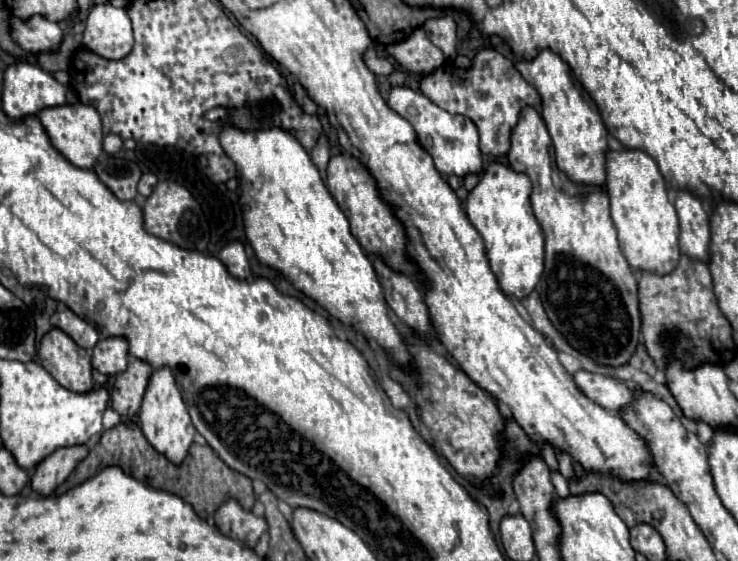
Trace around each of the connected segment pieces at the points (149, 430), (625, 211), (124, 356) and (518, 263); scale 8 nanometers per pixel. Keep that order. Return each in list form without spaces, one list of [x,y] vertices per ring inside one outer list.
[[[168,367],[154,369],[154,373],[150,375],[150,381],[148,381],[142,405],[140,405],[138,419],[140,419],[142,433],[146,435],[146,439],[150,441],[150,445],[156,451],[166,455],[172,463],[182,463],[182,459],[188,453],[188,447],[192,443],[192,437],[194,437],[196,429],[190,421],[190,415],[186,411],[182,395],[180,395],[180,391],[176,387],[176,381],[172,377],[172,371]]]
[[[622,149],[622,151],[606,151],[606,193],[610,197],[610,217],[618,229],[620,249],[626,261],[634,269],[648,269],[652,273],[670,273],[680,259],[678,249],[678,217],[672,199],[668,199],[668,189],[664,177],[652,157],[640,149]]]
[[[100,337],[92,351],[92,367],[104,375],[118,375],[128,365],[128,341],[124,337]]]
[[[492,161],[466,199],[466,215],[484,239],[486,257],[498,285],[516,299],[530,295],[544,269],[544,235],[532,213],[530,193],[532,183],[526,173],[518,173],[506,163]]]

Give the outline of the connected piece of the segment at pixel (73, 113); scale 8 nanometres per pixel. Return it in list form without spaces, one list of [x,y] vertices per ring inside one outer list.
[[[80,101],[76,103],[66,103],[66,105],[58,105],[58,107],[48,107],[42,109],[38,113],[40,123],[44,125],[52,145],[56,149],[60,149],[60,153],[64,153],[64,157],[68,157],[68,161],[76,167],[82,169],[92,169],[98,155],[102,153],[102,123],[100,123],[100,115],[96,113],[96,109],[92,109],[92,105],[84,105]]]

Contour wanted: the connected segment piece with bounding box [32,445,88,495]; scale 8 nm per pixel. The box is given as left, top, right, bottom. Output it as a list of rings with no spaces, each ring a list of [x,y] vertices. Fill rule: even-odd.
[[[88,445],[60,447],[50,453],[44,461],[38,463],[36,473],[32,475],[32,489],[40,495],[50,495],[60,483],[68,479],[74,467],[88,455]]]

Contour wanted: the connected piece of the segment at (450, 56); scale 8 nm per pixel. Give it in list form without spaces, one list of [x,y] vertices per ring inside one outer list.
[[[436,17],[424,21],[424,29],[430,41],[442,49],[446,61],[454,61],[456,57],[456,23],[452,17]]]

